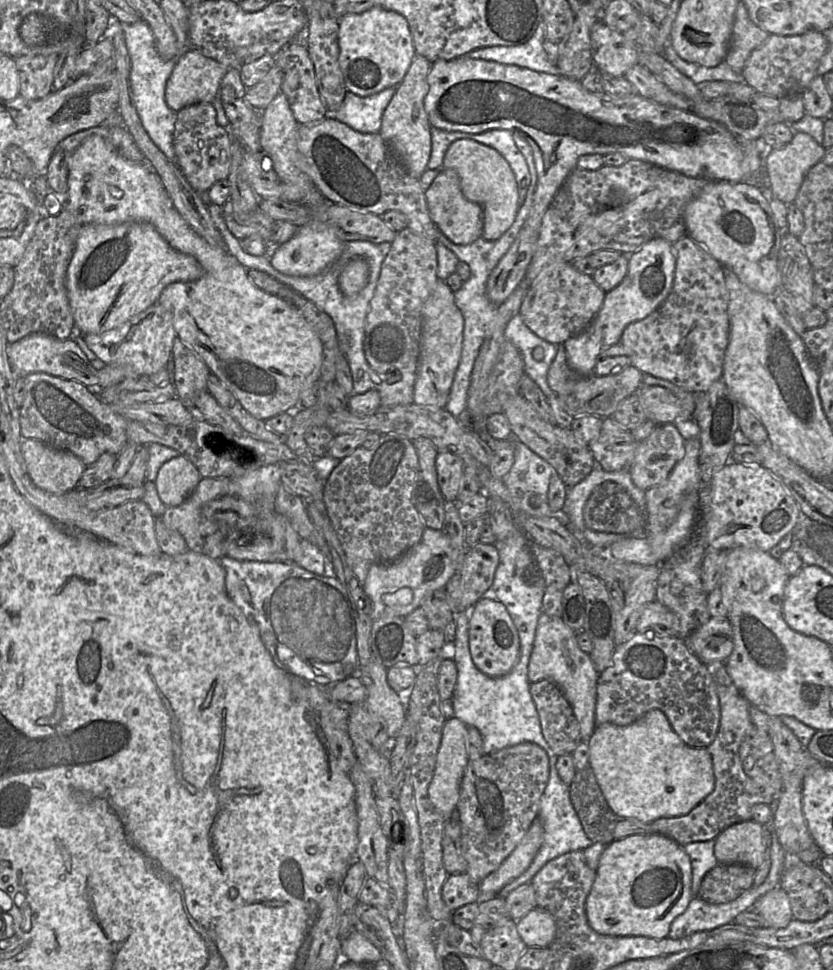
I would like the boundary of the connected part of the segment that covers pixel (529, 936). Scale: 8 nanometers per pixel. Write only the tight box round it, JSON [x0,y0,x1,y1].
[517,908,556,947]

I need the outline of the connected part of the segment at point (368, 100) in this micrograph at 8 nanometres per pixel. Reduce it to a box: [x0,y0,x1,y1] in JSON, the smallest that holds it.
[328,87,396,133]

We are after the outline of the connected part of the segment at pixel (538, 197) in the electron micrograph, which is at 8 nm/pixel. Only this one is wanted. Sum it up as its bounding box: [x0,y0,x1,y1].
[424,56,747,306]

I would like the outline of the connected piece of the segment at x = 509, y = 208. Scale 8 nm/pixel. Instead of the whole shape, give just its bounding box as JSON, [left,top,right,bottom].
[443,139,520,241]

